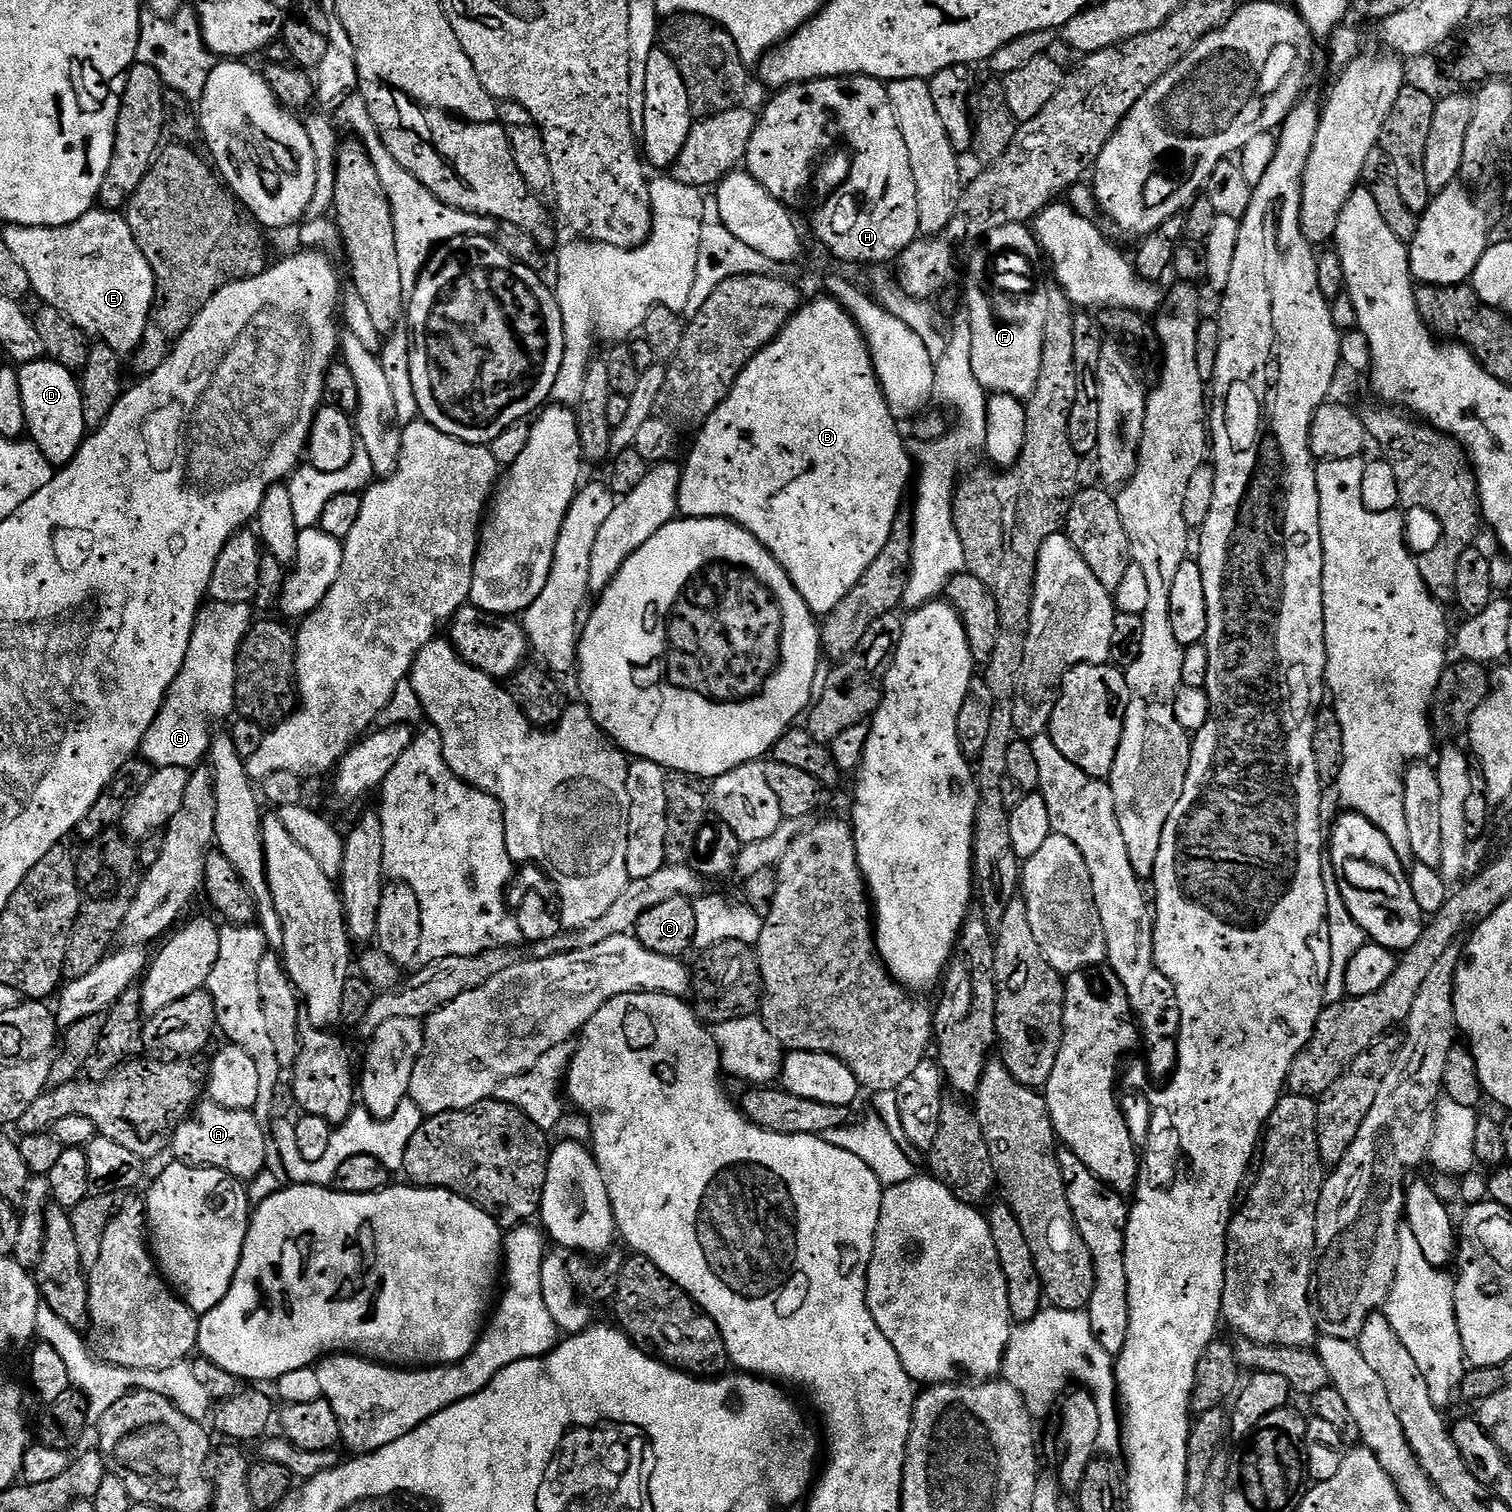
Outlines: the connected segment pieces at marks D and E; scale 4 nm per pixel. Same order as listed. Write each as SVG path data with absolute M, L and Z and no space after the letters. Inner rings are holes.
M45 358L19 365L18 371L22 386L22 406L26 410L28 423L26 432L31 443L42 450L42 454L52 465L68 464L78 454L86 439L82 394L73 369Z
M93 210L87 212L81 220L61 228L31 228L9 224L3 230L2 238L6 246L10 246L14 258L18 258L26 274L30 274L32 292L40 295L47 307L56 308L67 320L87 332L89 337L110 346L115 352L135 353L144 337L152 301L156 298L156 279L154 270L150 270L150 262L146 262L146 254L138 250L138 242L134 242L134 234L127 219L120 212Z

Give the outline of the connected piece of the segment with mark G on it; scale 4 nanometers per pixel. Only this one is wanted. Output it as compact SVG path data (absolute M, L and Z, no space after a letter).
M208 602L201 607L186 650L186 662L182 662L178 678L174 678L150 730L140 743L139 755L153 769L178 766L192 770L205 763L212 746L212 727L236 712L236 659L253 623L252 604Z

